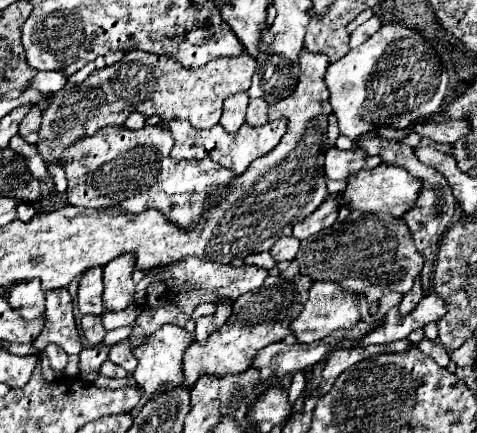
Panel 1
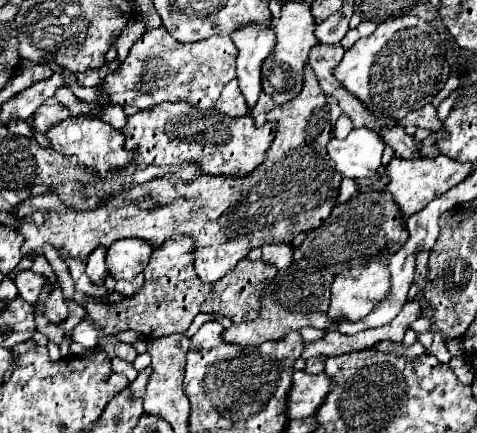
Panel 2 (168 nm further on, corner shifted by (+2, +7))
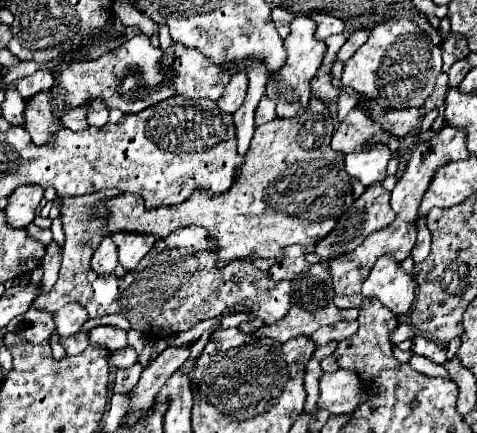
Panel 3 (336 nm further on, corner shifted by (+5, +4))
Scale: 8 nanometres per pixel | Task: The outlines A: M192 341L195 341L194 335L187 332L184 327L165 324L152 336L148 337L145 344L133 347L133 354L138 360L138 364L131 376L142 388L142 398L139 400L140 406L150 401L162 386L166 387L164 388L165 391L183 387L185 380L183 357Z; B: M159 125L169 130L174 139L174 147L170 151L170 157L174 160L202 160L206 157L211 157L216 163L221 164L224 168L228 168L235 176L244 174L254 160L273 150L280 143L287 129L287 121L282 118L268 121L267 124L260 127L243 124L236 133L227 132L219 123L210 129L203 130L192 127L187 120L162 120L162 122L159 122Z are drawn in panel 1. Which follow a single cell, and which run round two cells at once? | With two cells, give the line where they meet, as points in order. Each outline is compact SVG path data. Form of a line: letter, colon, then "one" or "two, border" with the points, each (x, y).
A: one
B: one

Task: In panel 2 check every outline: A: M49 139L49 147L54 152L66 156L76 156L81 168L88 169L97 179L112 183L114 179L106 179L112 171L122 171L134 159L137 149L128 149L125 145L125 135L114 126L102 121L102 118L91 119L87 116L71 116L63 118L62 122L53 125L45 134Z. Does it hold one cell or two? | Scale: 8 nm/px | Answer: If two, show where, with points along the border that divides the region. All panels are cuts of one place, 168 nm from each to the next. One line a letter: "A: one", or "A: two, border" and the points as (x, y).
A: one

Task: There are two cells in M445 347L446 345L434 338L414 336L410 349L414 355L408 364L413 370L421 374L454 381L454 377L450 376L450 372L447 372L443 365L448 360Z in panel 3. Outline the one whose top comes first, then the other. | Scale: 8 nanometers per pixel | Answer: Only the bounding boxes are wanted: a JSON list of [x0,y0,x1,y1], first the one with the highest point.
[[411,336,447,365],[408,355,454,381]]

